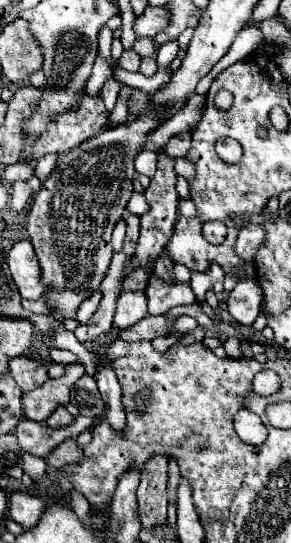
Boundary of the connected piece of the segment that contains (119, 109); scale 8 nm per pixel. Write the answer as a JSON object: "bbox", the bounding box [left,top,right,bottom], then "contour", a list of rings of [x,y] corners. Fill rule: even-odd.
{"bbox":[108,85,130,127],"contour":[[[122,85],[122,91],[120,91],[120,97],[118,97],[118,103],[114,107],[114,111],[110,113],[108,117],[108,127],[118,127],[118,125],[124,125],[128,123],[128,95],[130,95],[130,87]]]}

